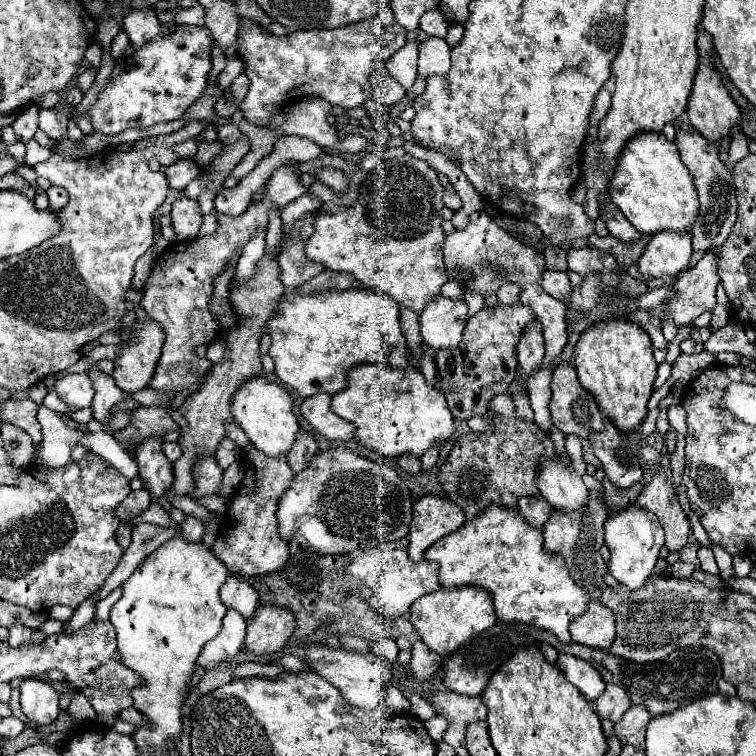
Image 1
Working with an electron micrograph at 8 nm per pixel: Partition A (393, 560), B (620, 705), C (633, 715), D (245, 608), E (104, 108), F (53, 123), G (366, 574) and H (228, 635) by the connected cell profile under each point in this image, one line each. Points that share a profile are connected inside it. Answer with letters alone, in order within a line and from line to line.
A G
B
C
D
E
F
H

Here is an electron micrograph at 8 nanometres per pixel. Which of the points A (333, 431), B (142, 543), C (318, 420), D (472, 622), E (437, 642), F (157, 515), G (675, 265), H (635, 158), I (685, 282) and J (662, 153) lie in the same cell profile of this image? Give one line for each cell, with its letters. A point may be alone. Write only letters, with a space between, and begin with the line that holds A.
A C
B
D E
F
G
H J
I

